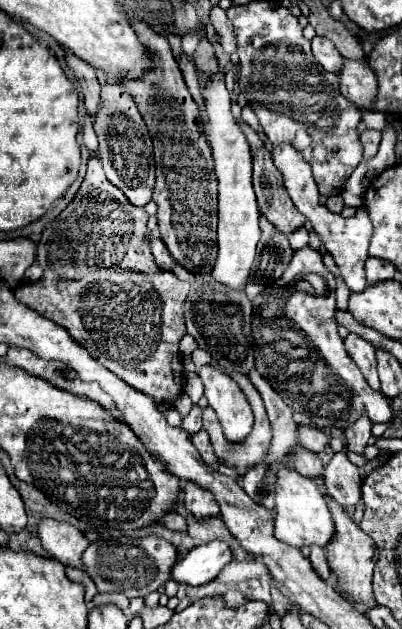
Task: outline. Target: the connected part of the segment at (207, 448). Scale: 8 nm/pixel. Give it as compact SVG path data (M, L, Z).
M200 429L198 433L192 433L192 435L190 435L190 439L192 439L194 447L198 449L200 457L202 457L202 459L204 459L208 465L216 461L216 455L214 455L212 445L210 445L210 439L208 439L208 433L206 433L204 429Z

